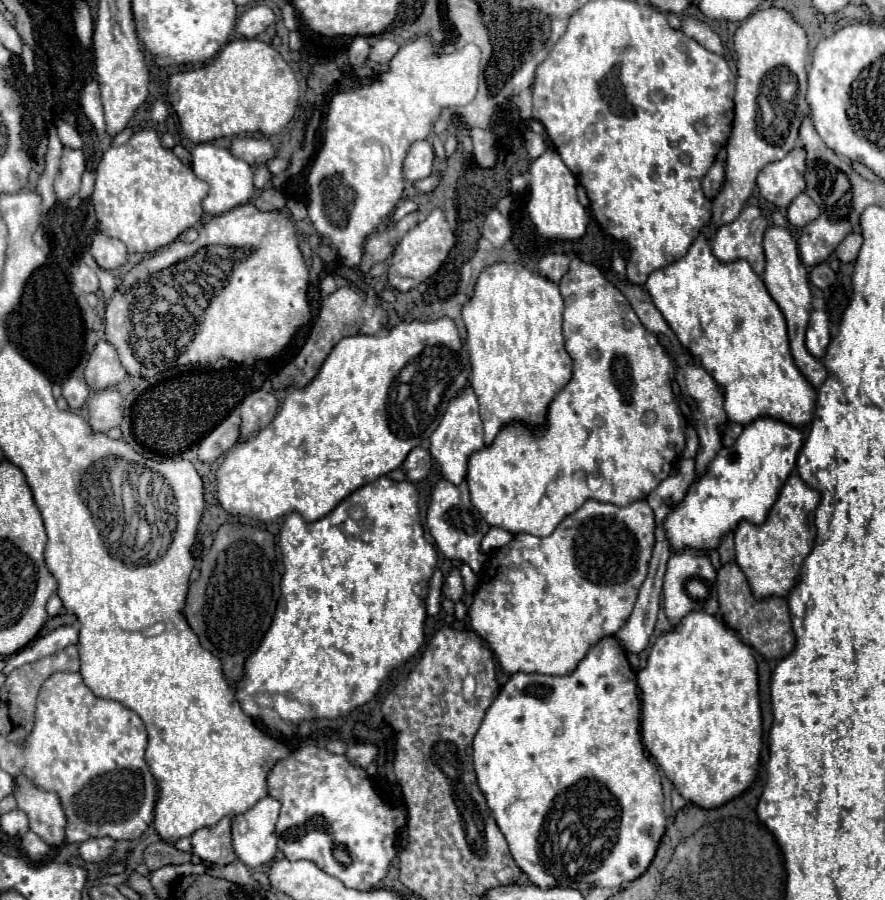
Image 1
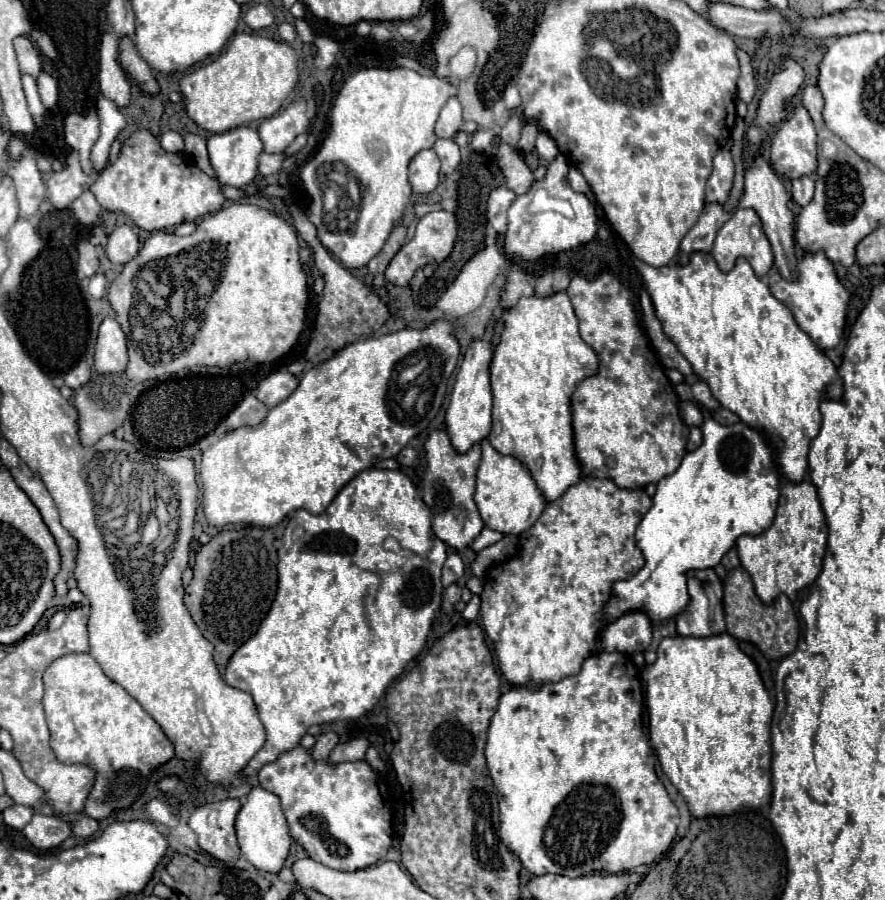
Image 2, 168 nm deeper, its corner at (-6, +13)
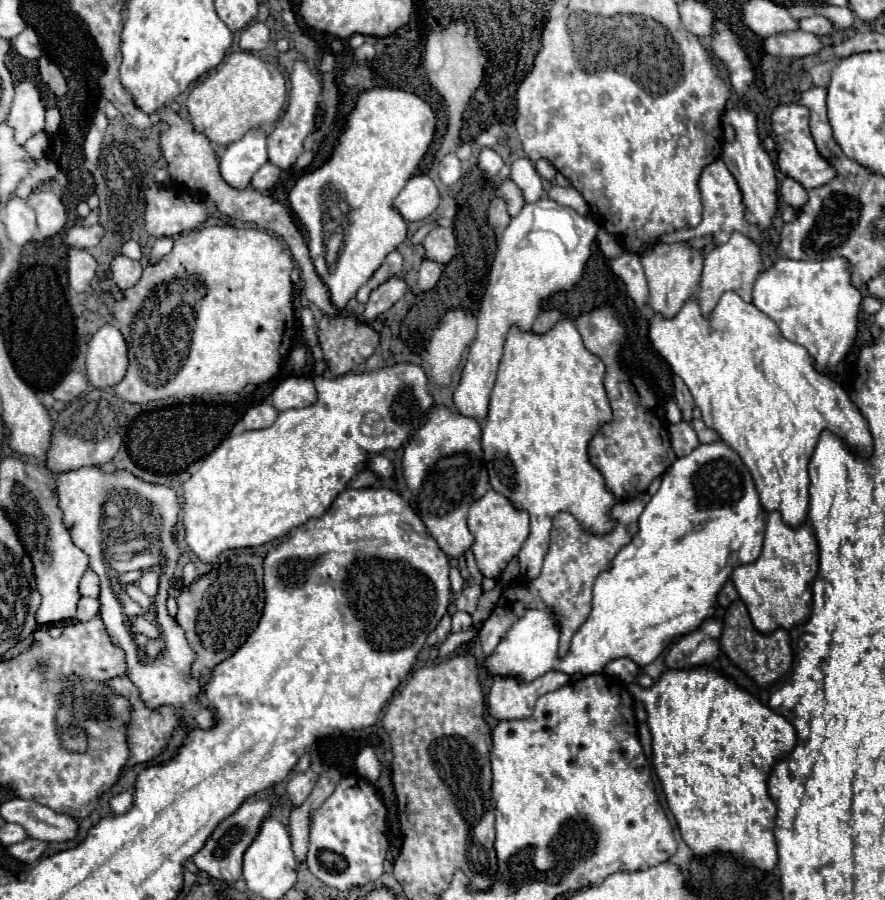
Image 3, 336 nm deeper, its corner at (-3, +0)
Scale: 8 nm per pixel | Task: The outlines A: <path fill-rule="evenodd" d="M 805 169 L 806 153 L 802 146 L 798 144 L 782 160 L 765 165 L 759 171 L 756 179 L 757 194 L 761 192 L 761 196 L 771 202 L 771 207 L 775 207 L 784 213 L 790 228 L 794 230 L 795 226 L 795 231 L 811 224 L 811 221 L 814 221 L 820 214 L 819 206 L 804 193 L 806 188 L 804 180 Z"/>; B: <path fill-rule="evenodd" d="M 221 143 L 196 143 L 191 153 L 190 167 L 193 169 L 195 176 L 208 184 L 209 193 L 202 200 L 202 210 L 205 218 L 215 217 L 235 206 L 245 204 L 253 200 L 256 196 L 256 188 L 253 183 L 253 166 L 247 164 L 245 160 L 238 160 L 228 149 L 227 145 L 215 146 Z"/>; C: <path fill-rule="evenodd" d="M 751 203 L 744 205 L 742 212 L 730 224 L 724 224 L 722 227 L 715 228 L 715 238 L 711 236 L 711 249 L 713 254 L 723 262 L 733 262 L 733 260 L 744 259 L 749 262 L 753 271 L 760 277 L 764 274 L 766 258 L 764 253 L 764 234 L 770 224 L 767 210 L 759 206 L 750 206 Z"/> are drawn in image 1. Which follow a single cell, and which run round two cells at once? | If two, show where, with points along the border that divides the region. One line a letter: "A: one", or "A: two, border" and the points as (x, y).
A: two, border (803, 193), (801, 192), (790, 203), (785, 213)
B: one
C: one

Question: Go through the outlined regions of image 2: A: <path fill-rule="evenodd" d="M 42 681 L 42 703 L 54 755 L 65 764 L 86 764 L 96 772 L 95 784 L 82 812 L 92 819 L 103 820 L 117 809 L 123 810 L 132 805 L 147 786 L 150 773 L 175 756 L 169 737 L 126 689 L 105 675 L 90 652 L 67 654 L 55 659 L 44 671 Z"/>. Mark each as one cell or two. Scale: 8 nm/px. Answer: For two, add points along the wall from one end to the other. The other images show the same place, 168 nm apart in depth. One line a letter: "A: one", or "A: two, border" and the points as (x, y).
A: one

